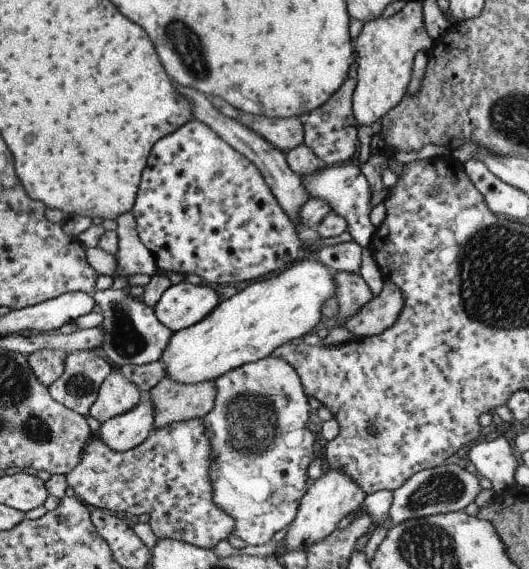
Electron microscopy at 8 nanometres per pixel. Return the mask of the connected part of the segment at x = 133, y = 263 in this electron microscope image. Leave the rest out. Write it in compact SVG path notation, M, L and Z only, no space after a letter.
M124 212L115 217L117 227L117 251L113 255L116 266L111 277L110 288L115 290L127 289L130 287L126 282L128 275L144 273L153 276L157 269L153 262L151 253L140 243L138 239L134 217L130 212Z

